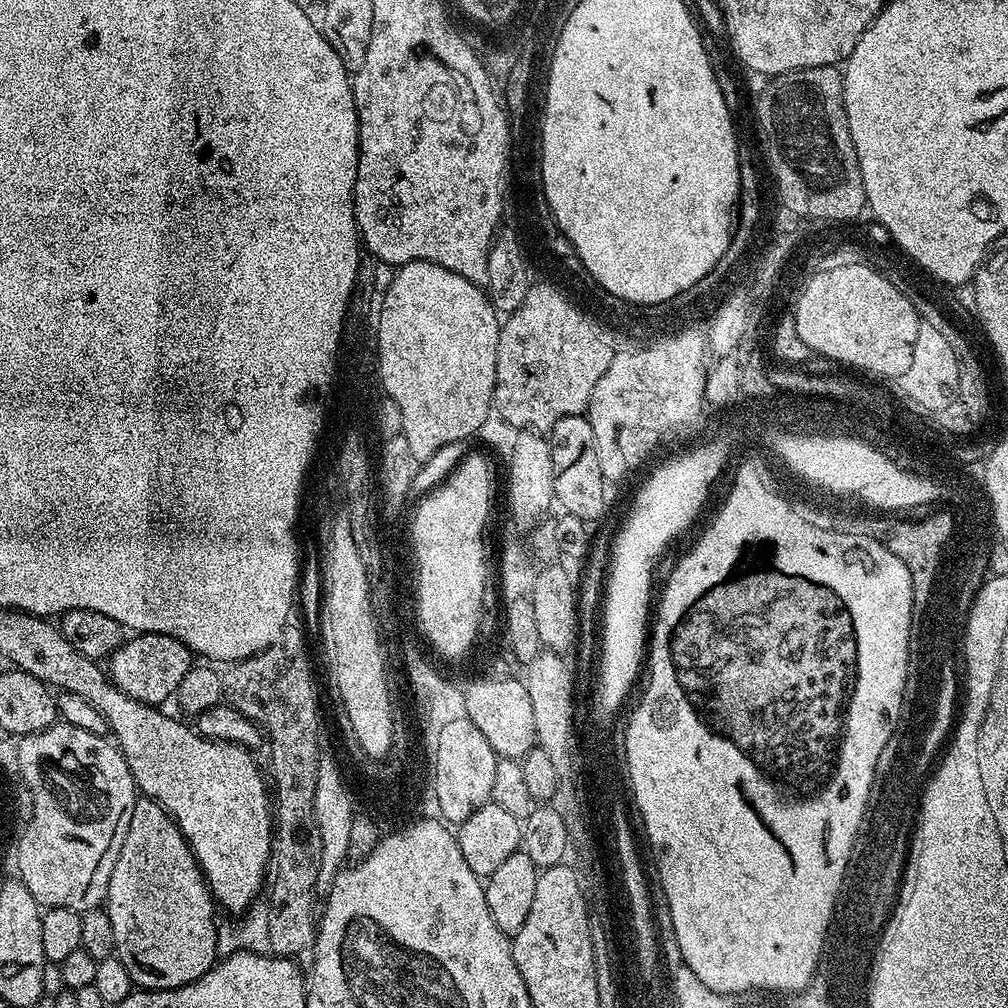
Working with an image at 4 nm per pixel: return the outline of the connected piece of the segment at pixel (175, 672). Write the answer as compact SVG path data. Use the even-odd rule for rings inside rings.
M141 632L125 639L120 649L107 661L106 671L112 683L128 694L130 698L143 704L160 706L163 705L163 700L171 701L175 697L182 678L186 678L186 674L193 666L193 652L182 642L178 642L178 638L170 638L166 634L158 634L157 632Z

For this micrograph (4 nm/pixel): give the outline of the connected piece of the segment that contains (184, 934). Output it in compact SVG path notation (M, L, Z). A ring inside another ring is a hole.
M147 798L137 799L134 814L130 814L130 826L126 830L126 838L122 842L122 850L118 854L118 862L114 862L114 874L110 874L110 886L106 897L106 911L110 914L110 926L114 926L114 942L116 950L114 955L126 966L130 973L133 985L140 990L159 990L161 988L181 988L206 974L212 969L218 957L216 954L216 929L218 920L212 917L214 901L212 891L204 880L202 870L186 842L180 827L172 821L172 816L158 802Z

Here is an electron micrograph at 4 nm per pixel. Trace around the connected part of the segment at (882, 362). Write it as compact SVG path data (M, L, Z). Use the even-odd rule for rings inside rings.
M868 262L861 264L854 264L848 266L839 266L830 270L824 270L822 273L814 273L811 278L806 282L803 289L797 298L796 304L796 324L798 336L802 338L806 346L812 348L817 356L827 356L829 361L837 359L839 361L851 361L854 364L861 364L865 368L870 368L874 374L883 372L885 374L904 372L908 368L909 356L911 356L912 339L916 333L916 319L913 311L916 306L908 301L908 297L899 292L894 285L891 284L889 277L883 272L875 272L874 269L868 265Z

